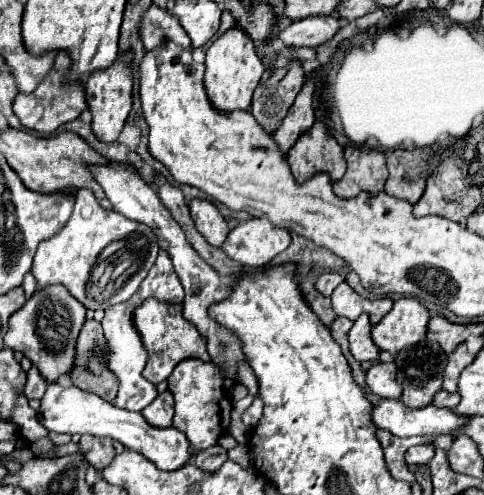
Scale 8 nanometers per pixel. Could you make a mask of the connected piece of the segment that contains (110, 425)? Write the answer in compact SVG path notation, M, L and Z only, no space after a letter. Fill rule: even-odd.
M52 382L42 396L42 406L38 410L38 418L46 430L64 432L64 434L92 434L92 436L108 436L118 440L130 450L136 450L156 462L162 470L176 470L188 462L188 440L180 430L174 428L156 428L148 424L140 412L118 408L96 394L84 392L78 386L62 388L58 382Z

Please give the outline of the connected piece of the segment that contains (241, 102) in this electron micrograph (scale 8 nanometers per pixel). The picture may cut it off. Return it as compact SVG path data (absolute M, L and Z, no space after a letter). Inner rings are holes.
M240 26L226 30L222 36L218 36L216 42L212 42L212 46L206 52L204 84L206 84L206 92L212 100L212 104L224 112L238 110L238 108L248 110L252 94L254 94L264 70L266 68L254 50L252 38Z

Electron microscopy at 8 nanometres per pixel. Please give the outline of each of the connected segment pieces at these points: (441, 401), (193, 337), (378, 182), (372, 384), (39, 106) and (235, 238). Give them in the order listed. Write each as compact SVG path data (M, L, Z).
M440 390L440 394L436 394L436 398L434 398L432 404L440 406L440 408L454 408L458 402L460 402L460 394L458 392Z
M156 298L144 300L136 314L134 314L136 328L140 328L140 336L144 338L144 344L148 346L148 366L144 368L144 378L150 382L158 384L166 380L176 364L184 358L200 358L202 362L210 362L210 354L206 348L206 338L198 332L198 328L188 322L182 316L182 304L170 304L170 302L160 302Z
M346 146L346 174L334 182L334 192L342 198L352 198L360 190L378 194L388 178L386 156L380 150L362 150L358 146Z
M376 362L368 372L366 372L366 386L370 388L370 392L374 392L376 396L382 398L394 398L398 400L402 390L396 382L396 366L394 362Z
M60 52L56 56L56 62L44 82L32 92L32 94L18 94L14 100L14 112L20 118L20 122L30 128L30 130L40 130L40 132L54 132L58 126L76 120L86 108L86 96L84 96L84 84L80 80L64 82L64 76L68 74L68 68L72 66L70 54Z
M250 218L230 230L224 250L226 254L246 268L262 268L290 246L290 232L274 228L268 220Z

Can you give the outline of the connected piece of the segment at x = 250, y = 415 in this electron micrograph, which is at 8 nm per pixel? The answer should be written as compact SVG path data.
M255 398L254 402L247 408L246 412L242 414L242 422L248 426L248 428L254 428L256 424L252 424L252 422L256 422L256 420L260 420L263 414L264 403L260 398Z

